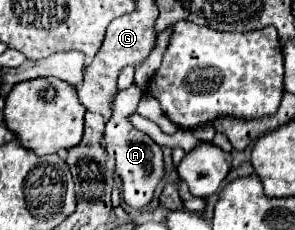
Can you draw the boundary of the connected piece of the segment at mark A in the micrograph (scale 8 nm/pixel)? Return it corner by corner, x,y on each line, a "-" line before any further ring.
115,96
113,102
113,116
109,118
103,134
103,148
109,158
115,160
115,174
123,182
123,200
131,208
143,208
149,206
153,200
153,194
157,190
157,182
163,180
165,166
163,166
163,150
157,142
151,140
149,134
137,130
129,118
137,112
141,96

